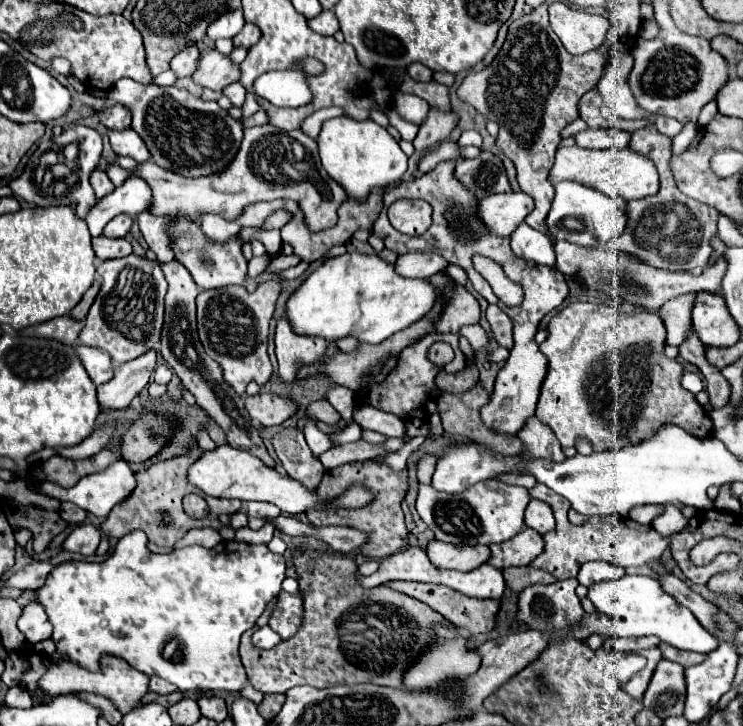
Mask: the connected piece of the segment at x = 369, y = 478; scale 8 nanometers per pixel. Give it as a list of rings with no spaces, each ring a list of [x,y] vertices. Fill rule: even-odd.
[[[356,461],[356,463],[346,463],[340,465],[332,471],[326,471],[320,485],[318,485],[318,495],[320,497],[338,497],[338,493],[342,493],[342,489],[346,489],[346,485],[354,485],[354,481],[364,483],[372,493],[374,493],[374,501],[366,507],[366,509],[354,509],[354,511],[346,511],[346,509],[316,509],[314,513],[306,513],[308,521],[316,527],[324,527],[324,525],[346,525],[346,527],[356,527],[360,531],[364,531],[370,541],[366,545],[362,545],[362,555],[372,557],[372,559],[382,559],[388,557],[400,549],[406,547],[406,525],[404,525],[404,515],[400,509],[400,503],[404,501],[406,493],[408,493],[408,471],[392,471],[386,463],[380,461]]]

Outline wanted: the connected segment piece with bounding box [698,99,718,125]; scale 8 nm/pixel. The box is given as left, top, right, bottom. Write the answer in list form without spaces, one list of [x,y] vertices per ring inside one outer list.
[[[716,99],[708,101],[708,103],[702,107],[700,117],[698,117],[698,123],[700,123],[700,125],[706,125],[706,123],[714,117],[714,113],[718,113],[718,109],[716,109]]]

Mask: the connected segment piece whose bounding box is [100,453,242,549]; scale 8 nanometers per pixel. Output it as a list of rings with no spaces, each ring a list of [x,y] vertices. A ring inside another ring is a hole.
[[[186,453],[186,455],[174,457],[174,459],[170,459],[170,461],[154,463],[154,465],[148,467],[146,471],[136,473],[136,481],[138,481],[136,489],[134,489],[122,503],[118,503],[118,505],[110,511],[110,515],[106,517],[106,521],[102,523],[100,529],[102,529],[108,537],[112,537],[112,539],[122,539],[126,533],[140,529],[140,531],[146,533],[146,537],[148,537],[150,543],[154,543],[154,545],[158,545],[158,547],[162,547],[162,549],[172,547],[178,539],[182,539],[182,537],[186,535],[186,531],[190,531],[190,529],[194,529],[194,527],[220,529],[222,523],[220,523],[218,515],[230,515],[230,513],[234,513],[234,511],[238,511],[242,503],[240,503],[238,499],[230,501],[230,499],[204,497],[194,485],[190,485],[186,473],[188,473],[188,467],[190,467],[194,461],[196,461],[196,455]],[[188,493],[196,493],[196,495],[200,495],[202,499],[206,499],[206,503],[212,505],[212,515],[206,515],[206,517],[202,517],[202,519],[192,519],[192,517],[188,517],[188,515],[184,513],[184,509],[182,509],[182,499],[184,499],[184,495],[188,495]]]

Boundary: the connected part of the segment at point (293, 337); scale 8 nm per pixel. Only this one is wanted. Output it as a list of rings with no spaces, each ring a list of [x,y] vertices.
[[[286,317],[278,321],[276,327],[276,357],[278,357],[278,375],[286,381],[294,381],[294,373],[300,365],[308,365],[320,359],[320,353],[326,353],[326,341],[322,337],[298,335]]]

